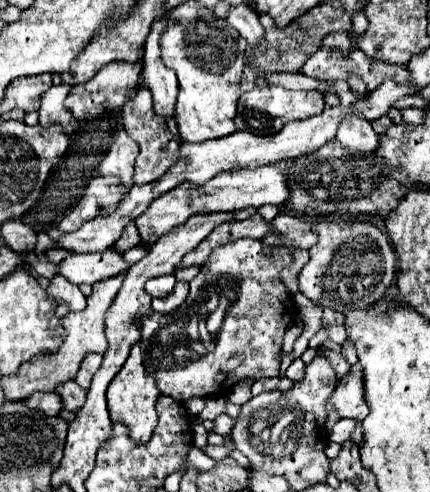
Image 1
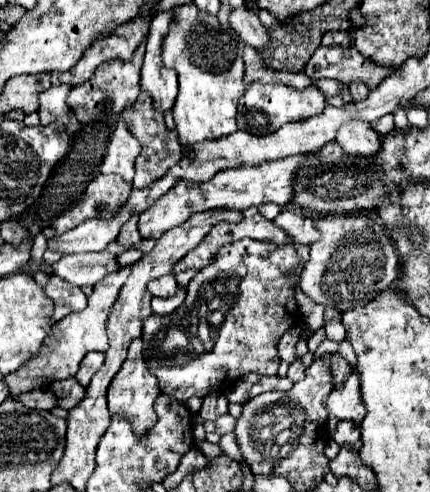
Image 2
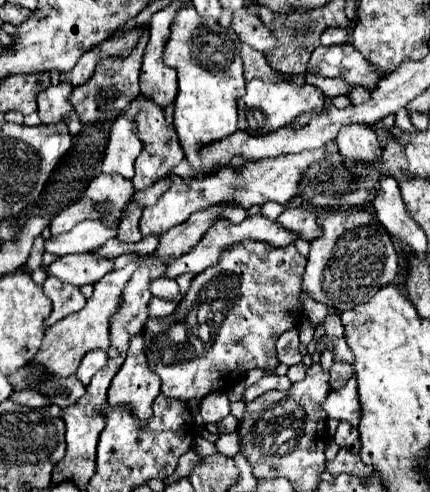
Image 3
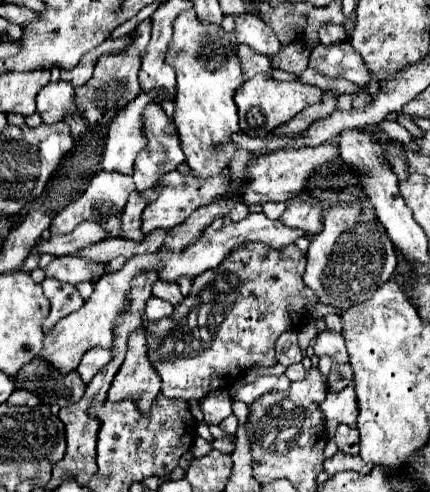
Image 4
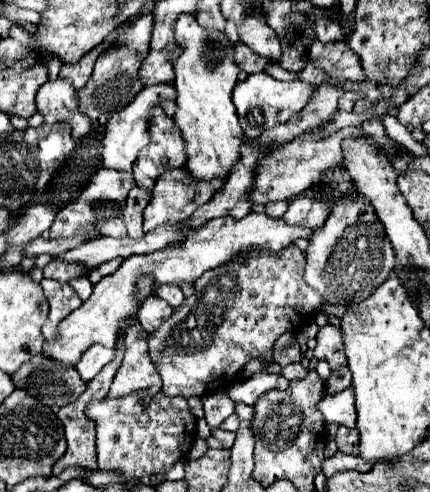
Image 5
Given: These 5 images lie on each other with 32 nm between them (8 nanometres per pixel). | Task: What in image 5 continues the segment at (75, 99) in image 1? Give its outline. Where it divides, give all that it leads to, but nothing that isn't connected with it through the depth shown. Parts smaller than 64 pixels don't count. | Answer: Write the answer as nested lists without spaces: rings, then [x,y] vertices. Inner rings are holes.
[[[136,14],[132,18],[126,20],[128,26],[118,34],[116,38],[116,46],[110,48],[108,52],[104,52],[94,66],[94,72],[90,76],[90,80],[86,82],[86,86],[78,92],[80,98],[80,112],[84,112],[86,116],[90,116],[96,124],[104,126],[106,120],[110,118],[110,114],[120,112],[122,108],[126,108],[134,96],[142,90],[142,80],[140,80],[140,66],[148,56],[148,48],[150,48],[150,36],[152,36],[152,28],[154,28],[154,14]]]

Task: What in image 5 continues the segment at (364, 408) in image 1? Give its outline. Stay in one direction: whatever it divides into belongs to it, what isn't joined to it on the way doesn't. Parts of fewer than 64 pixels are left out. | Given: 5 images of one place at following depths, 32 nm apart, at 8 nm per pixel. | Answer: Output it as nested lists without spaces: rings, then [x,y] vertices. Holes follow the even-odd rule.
[[[352,388],[332,396],[330,394],[324,396],[324,400],[318,402],[318,410],[324,414],[324,420],[328,424],[356,428],[356,408],[354,408]]]

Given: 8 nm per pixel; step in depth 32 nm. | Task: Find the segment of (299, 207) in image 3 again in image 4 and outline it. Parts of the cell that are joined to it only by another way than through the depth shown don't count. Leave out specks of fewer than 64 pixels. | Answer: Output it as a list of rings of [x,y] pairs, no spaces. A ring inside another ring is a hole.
[[[296,198],[288,204],[280,220],[292,228],[302,228],[308,234],[316,234],[320,232],[324,222],[324,208],[318,204],[312,204],[310,200]]]

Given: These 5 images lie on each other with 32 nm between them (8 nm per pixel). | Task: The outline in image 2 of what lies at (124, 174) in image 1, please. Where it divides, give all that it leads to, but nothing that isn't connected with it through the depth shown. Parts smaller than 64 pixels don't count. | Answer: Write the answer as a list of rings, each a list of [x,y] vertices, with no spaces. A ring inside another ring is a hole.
[[[126,120],[114,124],[114,132],[108,144],[108,152],[100,164],[102,174],[120,174],[124,180],[134,178],[134,160],[140,154],[140,142],[132,136]]]

